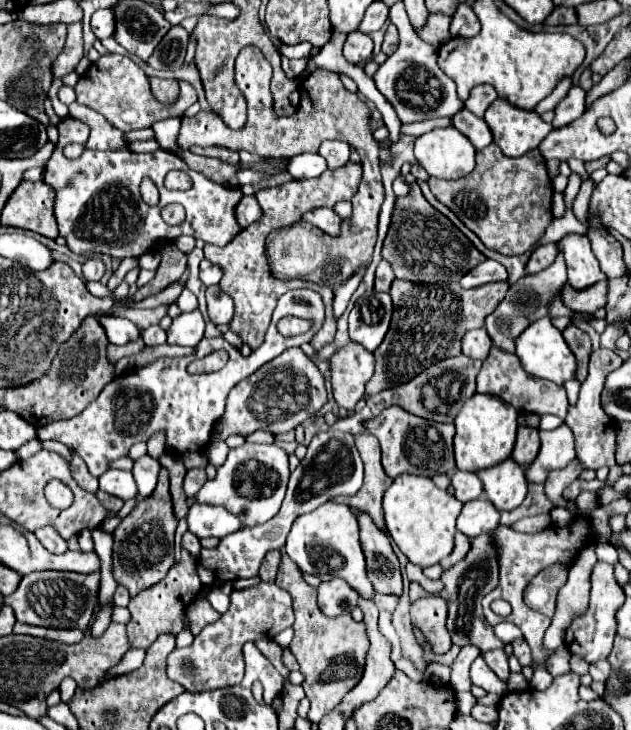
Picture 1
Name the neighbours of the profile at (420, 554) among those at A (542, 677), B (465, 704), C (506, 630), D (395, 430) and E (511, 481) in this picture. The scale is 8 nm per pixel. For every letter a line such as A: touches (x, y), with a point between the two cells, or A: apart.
A: apart
B: apart
C: apart
D: touches (414, 475)
E: apart

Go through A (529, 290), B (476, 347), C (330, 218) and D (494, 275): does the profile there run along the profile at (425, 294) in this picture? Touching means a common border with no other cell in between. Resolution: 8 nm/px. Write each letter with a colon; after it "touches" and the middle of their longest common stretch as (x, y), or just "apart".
A: touches (497, 305)
B: touches (465, 333)
C: apart
D: touches (481, 285)

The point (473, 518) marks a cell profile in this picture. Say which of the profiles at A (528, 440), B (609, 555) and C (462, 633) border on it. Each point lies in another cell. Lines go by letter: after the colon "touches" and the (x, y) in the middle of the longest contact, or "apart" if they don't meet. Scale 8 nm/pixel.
A: apart
B: apart
C: touches (482, 533)

